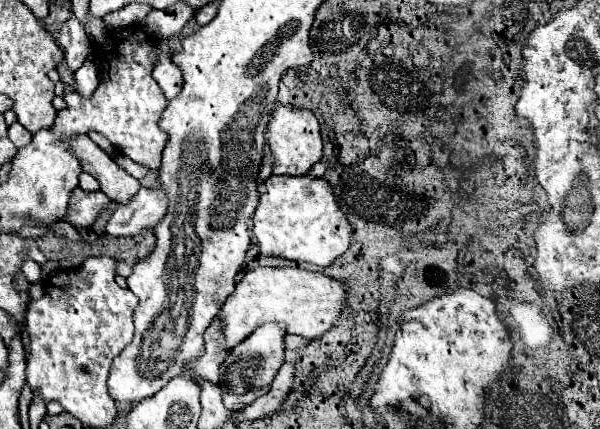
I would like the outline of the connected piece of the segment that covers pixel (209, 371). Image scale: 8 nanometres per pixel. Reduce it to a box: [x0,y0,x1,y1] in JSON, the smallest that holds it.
[190,318,228,384]

